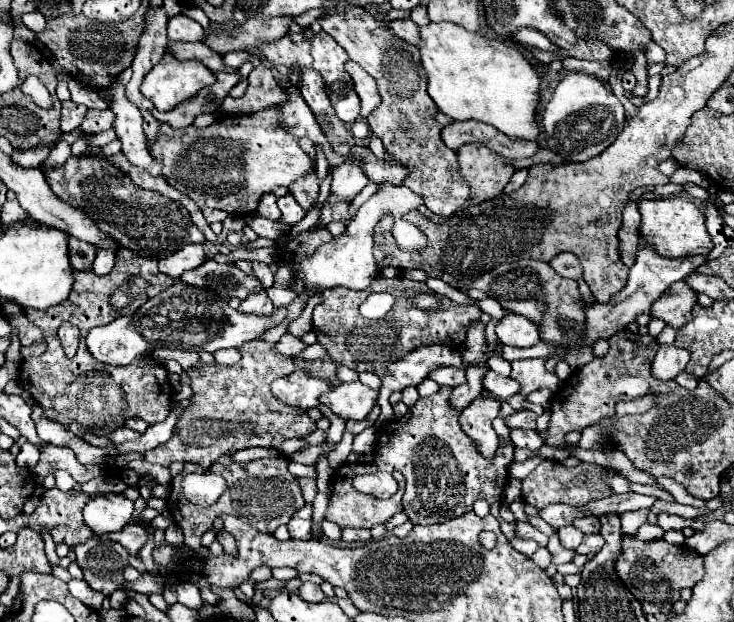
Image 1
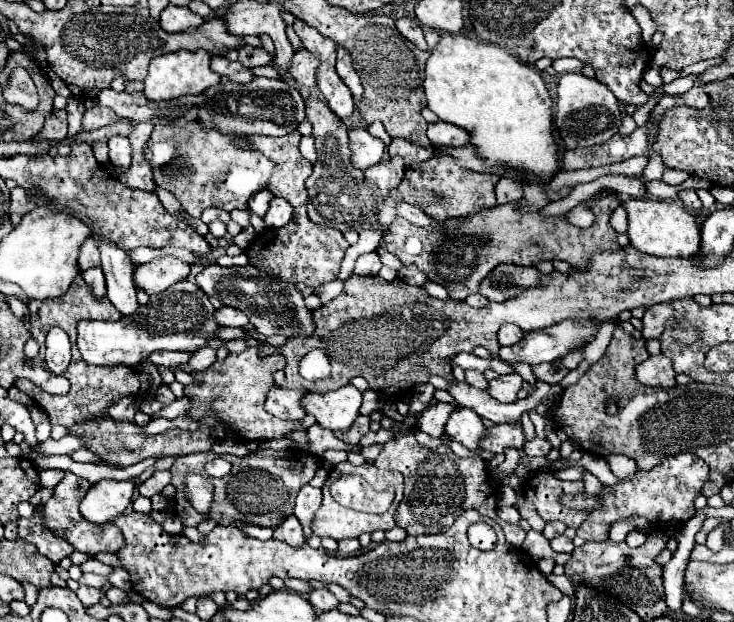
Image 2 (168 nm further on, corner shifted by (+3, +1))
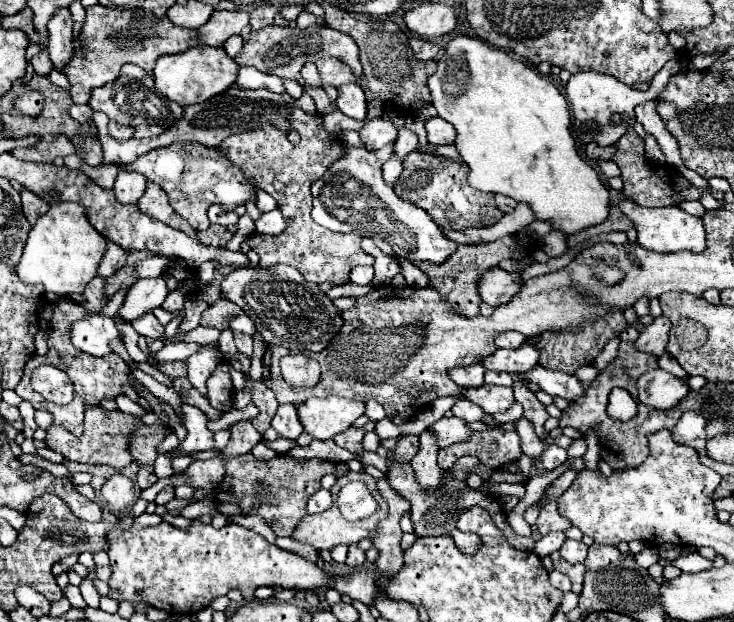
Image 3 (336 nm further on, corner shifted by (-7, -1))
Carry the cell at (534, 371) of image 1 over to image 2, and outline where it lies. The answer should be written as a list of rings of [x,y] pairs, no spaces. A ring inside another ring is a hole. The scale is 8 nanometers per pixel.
[[[506,374],[506,376],[498,376],[496,380],[488,382],[486,392],[496,398],[498,402],[514,402],[518,400],[518,390],[522,386],[522,376],[520,374]]]

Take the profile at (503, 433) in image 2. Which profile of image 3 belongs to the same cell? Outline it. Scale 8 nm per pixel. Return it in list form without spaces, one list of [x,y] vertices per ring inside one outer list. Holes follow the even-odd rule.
[[[486,430],[486,432],[472,432],[468,442],[460,442],[438,452],[440,468],[452,468],[452,464],[462,456],[478,456],[482,464],[492,466],[498,470],[506,462],[514,462],[522,456],[520,440],[514,430]]]

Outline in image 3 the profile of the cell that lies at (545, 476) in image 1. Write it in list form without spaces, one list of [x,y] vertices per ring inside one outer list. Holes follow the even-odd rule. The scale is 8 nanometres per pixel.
[[[552,498],[548,504],[542,506],[540,516],[536,520],[538,524],[538,532],[540,534],[548,534],[548,532],[556,532],[556,530],[568,530],[572,524],[558,514],[558,506],[556,506],[556,498]]]

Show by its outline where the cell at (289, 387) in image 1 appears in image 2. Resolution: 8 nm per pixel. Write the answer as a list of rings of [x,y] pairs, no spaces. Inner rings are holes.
[[[274,386],[266,398],[266,410],[272,416],[278,416],[282,420],[302,420],[306,416],[304,408],[300,406],[300,398],[306,394],[306,390],[290,390],[290,388],[278,388]]]

